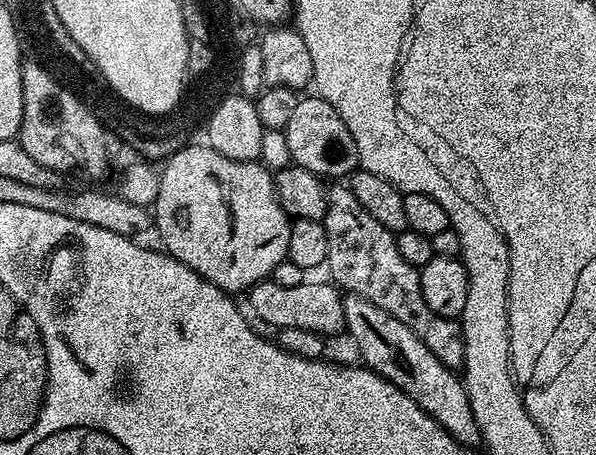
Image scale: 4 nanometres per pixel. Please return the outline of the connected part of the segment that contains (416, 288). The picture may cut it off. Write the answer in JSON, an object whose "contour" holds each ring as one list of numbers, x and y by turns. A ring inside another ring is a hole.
{"contour":[[347,184,329,185,327,191,328,207,322,221,326,228,326,240,328,241,326,270,332,273,331,281,341,291,362,296,370,300,370,304,378,304,382,312,390,312,394,320,402,320,402,324,406,324,406,328,410,328,410,332,414,332,418,340,422,340,422,344,426,344,426,348,430,348,430,352,434,352,434,356,438,356,438,360,446,364,446,368,459,371,463,367,466,356,466,344,460,331,460,323,455,318,440,318,434,312,430,312,430,304,426,304,426,299,422,297,422,280,419,269,406,264,406,260,402,260,402,255,398,253,396,235,382,228,382,224,378,224,378,220,374,220,374,216,370,216,370,212,366,212,366,208,358,204,354,192,350,192]]}

